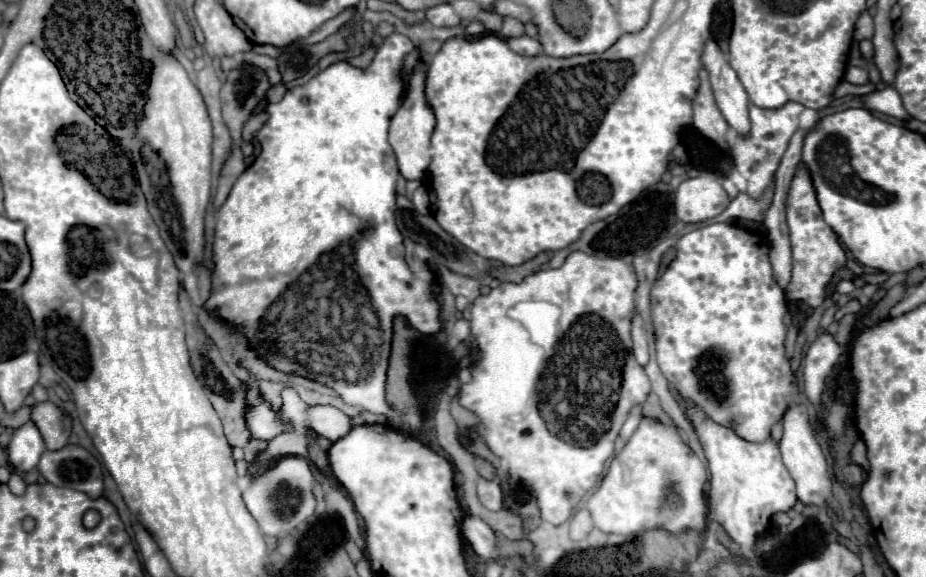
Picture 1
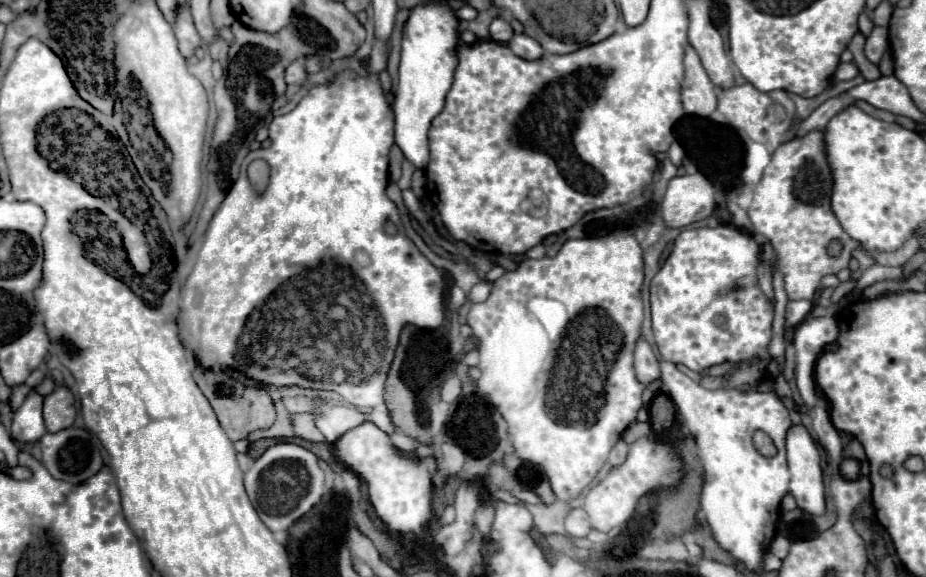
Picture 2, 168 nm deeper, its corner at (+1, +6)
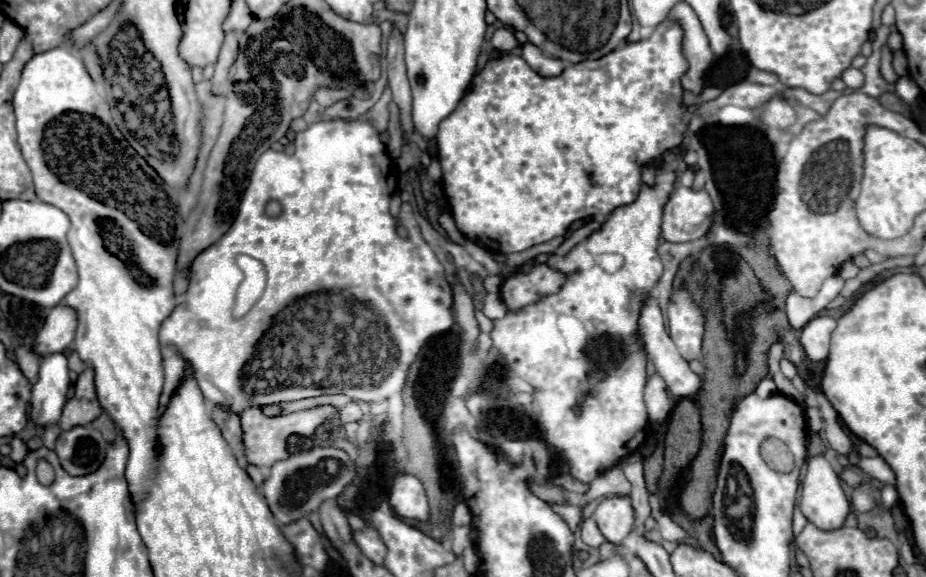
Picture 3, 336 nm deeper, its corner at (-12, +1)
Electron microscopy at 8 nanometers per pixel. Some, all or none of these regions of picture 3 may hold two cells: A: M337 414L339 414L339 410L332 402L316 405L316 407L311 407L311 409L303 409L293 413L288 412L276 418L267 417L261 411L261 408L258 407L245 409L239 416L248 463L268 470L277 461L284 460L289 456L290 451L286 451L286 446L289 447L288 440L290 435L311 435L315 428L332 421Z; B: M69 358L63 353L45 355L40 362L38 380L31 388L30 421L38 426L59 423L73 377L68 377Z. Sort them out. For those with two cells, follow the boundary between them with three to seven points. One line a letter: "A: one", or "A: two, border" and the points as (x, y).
A: one
B: one

